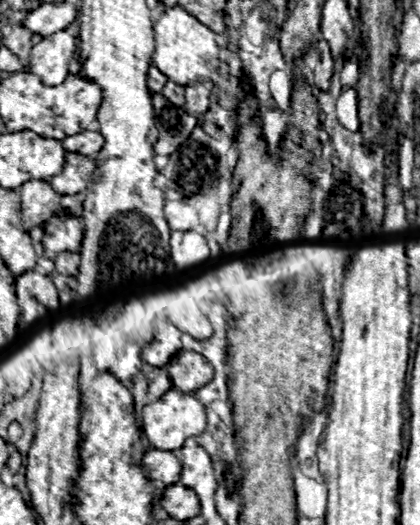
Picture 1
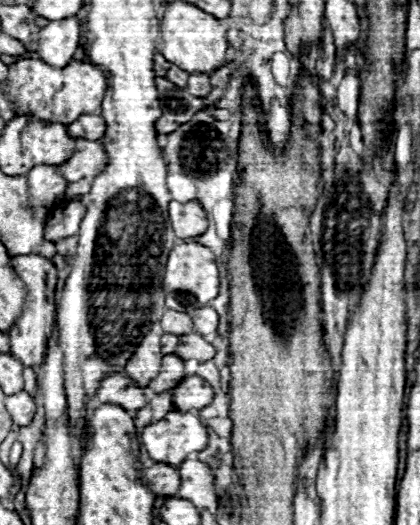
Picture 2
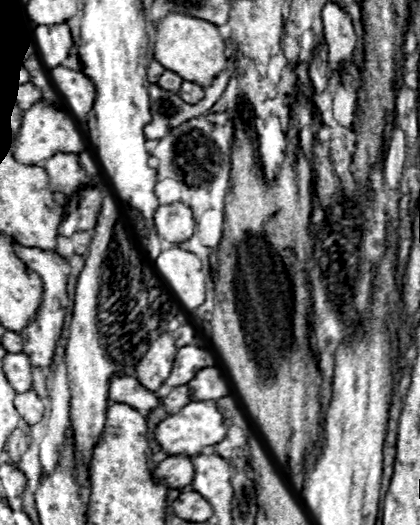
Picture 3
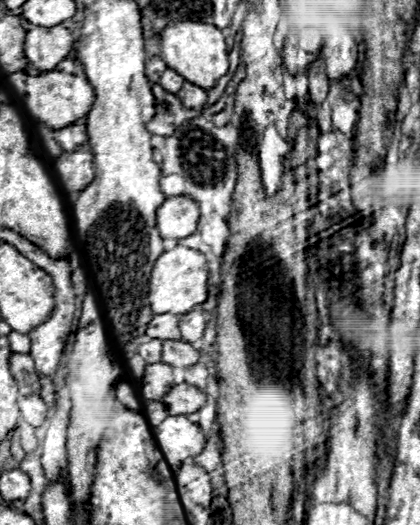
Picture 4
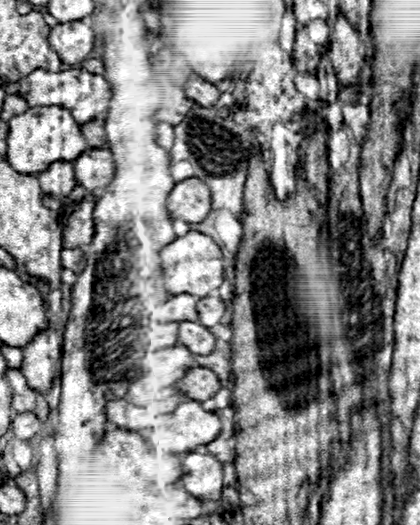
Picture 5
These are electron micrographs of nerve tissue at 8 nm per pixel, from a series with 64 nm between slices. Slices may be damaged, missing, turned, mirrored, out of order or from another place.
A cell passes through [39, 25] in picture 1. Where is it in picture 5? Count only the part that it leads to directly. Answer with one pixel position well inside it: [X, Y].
[67, 4]

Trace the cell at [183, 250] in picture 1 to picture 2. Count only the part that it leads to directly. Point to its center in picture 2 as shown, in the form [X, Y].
[188, 219]

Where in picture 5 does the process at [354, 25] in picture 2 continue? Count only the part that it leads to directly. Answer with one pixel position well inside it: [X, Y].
[346, 48]

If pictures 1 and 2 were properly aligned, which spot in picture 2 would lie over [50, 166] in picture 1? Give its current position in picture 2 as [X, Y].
[54, 155]

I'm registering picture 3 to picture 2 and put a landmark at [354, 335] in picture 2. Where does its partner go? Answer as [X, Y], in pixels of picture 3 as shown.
[345, 340]

